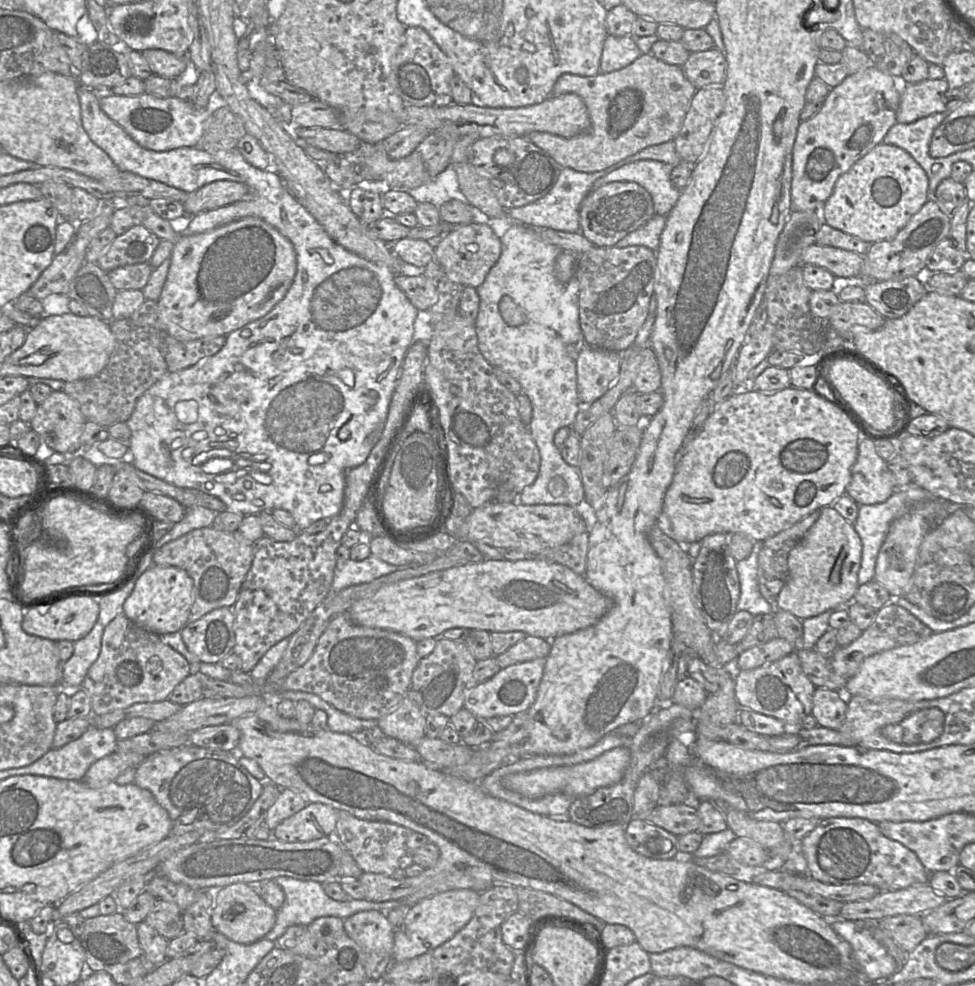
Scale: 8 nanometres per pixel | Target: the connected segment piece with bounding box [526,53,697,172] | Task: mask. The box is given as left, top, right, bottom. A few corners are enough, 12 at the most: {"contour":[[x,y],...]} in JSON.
{"contour":[[651,53],[564,73],[589,130],[526,137],[561,167],[603,170],[673,140],[697,88]]}

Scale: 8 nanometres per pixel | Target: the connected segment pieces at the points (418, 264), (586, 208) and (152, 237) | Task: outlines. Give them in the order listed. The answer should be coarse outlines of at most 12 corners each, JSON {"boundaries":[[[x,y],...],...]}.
{"boundaries":[[[402,238],[390,244],[416,271],[434,259],[434,243]],[[631,181],[593,188],[579,210],[580,232],[615,246],[655,214]],[[135,223],[96,264],[109,272],[149,262],[160,239]]]}

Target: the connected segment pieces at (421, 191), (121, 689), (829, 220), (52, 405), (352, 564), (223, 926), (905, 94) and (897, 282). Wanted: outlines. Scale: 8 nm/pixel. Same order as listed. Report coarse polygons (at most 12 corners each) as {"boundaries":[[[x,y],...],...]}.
{"boundaries":[[[452,165],[417,188],[404,189],[418,203],[437,208],[465,201]],[[122,613],[81,688],[100,716],[166,700],[194,666]],[[880,143],[842,174],[823,222],[870,244],[928,200],[913,157]],[[52,391],[30,427],[55,452],[80,454],[86,419],[77,400]],[[372,554],[336,560],[330,592],[369,583],[419,563],[391,565]],[[249,884],[214,891],[213,929],[251,944],[274,927],[277,910]],[[945,78],[901,84],[898,123],[951,110],[959,88]],[[915,276],[867,282],[866,302],[902,317],[930,290]]]}

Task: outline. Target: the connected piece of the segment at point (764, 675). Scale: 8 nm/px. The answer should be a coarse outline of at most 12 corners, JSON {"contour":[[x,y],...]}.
{"contour":[[795,652],[734,671],[735,697],[788,723],[811,714],[815,689]]}

